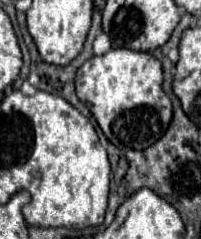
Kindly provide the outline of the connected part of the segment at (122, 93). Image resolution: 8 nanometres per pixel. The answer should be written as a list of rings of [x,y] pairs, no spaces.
[[[115,48],[103,56],[93,56],[77,70],[75,86],[79,100],[89,106],[103,134],[117,148],[145,150],[157,142],[171,124],[173,102],[163,90],[163,68],[149,52]]]

